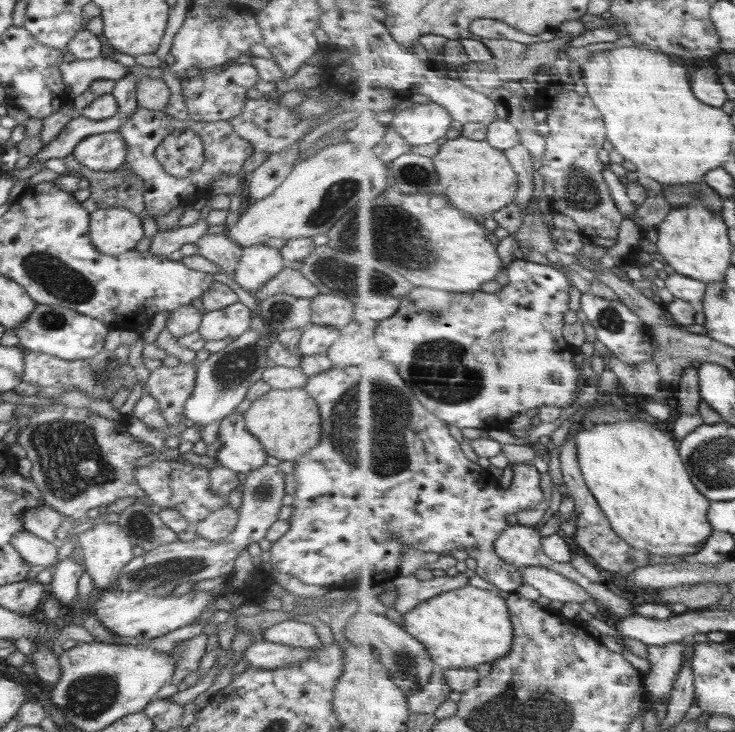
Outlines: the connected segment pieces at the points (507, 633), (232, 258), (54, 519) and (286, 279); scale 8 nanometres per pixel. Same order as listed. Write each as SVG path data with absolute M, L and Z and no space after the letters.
M470 585L444 592L420 604L404 616L404 626L429 648L432 658L443 670L497 664L511 654L516 638L513 615L506 598L499 596L498 591Z
M204 234L196 242L198 254L216 263L220 272L232 276L242 256L243 247L230 241L223 234Z
M44 504L40 505L40 507L32 507L21 513L21 520L22 524L24 524L24 529L27 531L48 542L56 542L54 546L62 546L56 538L58 537L63 517L52 506Z
M285 266L270 282L266 282L254 297L257 302L274 294L290 294L298 298L309 298L318 294L318 287L314 286L308 277L300 273L300 269L294 270Z

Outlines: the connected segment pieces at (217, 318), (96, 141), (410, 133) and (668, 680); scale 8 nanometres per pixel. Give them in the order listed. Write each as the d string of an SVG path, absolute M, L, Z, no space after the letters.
M238 301L220 310L207 311L197 330L205 341L239 337L250 329L250 308Z
M117 131L86 136L80 141L72 156L90 170L110 172L120 169L126 162L127 145Z
M430 102L430 104L418 104L416 108L408 108L398 114L397 120L391 124L398 132L412 143L413 146L420 144L434 144L436 140L446 137L452 128L452 114L442 104Z
M683 642L661 646L648 646L647 659L650 661L651 671L645 675L645 686L646 690L653 695L653 706L655 706L655 704L666 703L669 708L672 703L674 686L676 686L676 682L678 682L678 678L680 678L682 669L686 664L685 650L687 649Z

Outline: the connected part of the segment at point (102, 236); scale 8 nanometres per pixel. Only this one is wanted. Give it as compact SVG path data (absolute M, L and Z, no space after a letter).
M98 208L89 216L90 241L101 254L124 254L144 236L141 218L128 209Z

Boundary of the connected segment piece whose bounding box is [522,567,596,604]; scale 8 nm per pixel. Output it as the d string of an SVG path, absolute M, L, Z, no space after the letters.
M543 567L522 568L524 583L534 586L542 592L544 597L551 601L575 602L586 604L596 599L588 590L584 590L578 582L572 582L570 578Z

